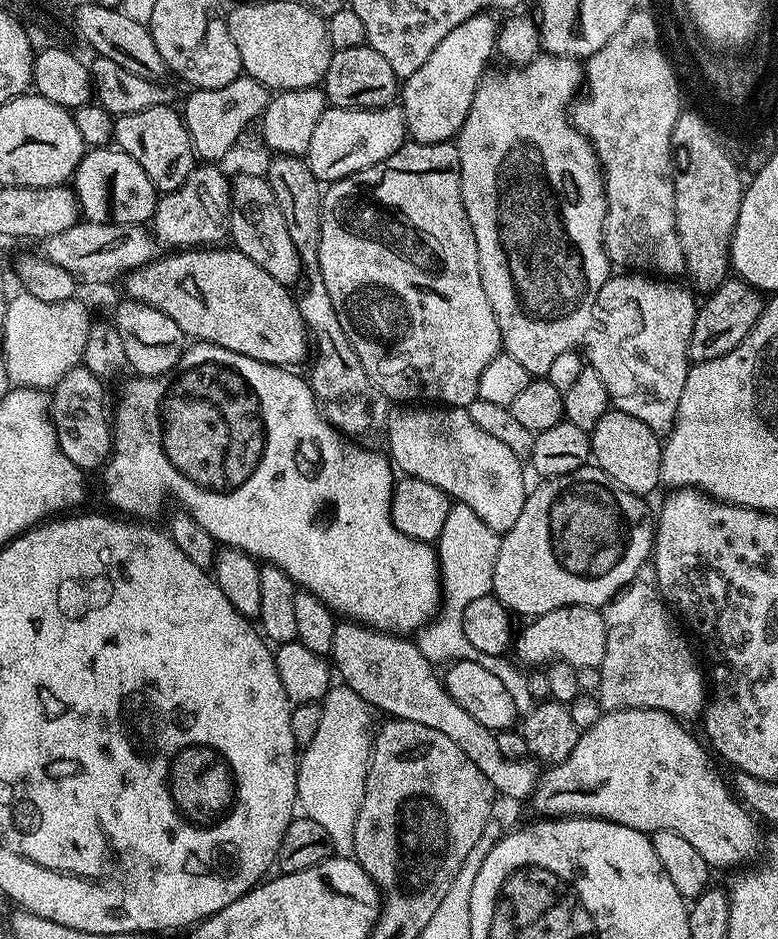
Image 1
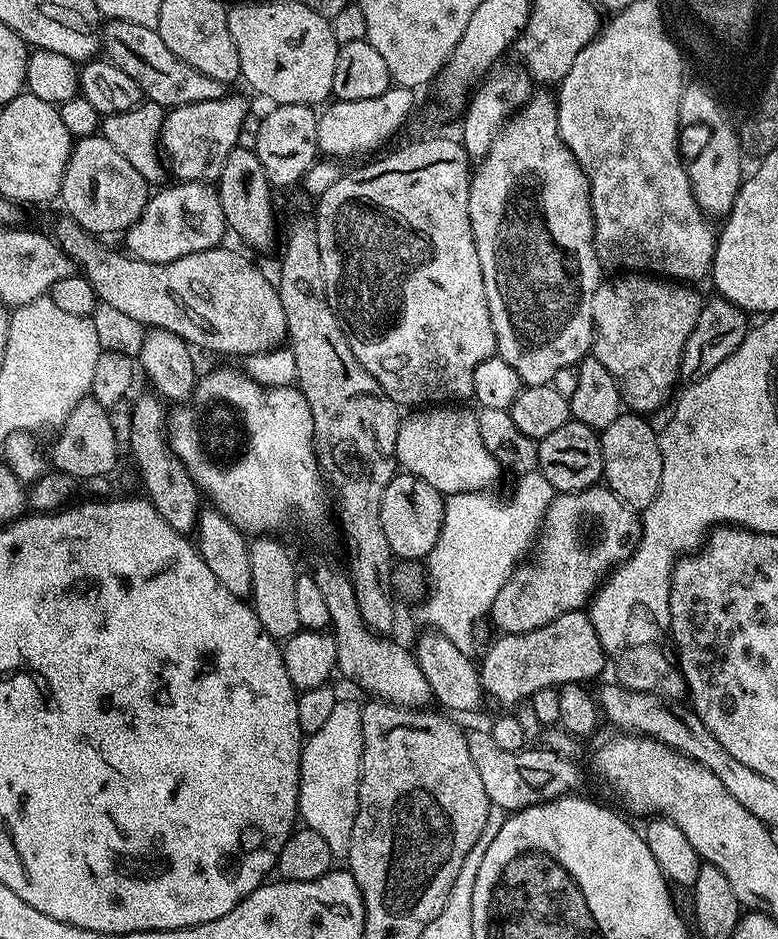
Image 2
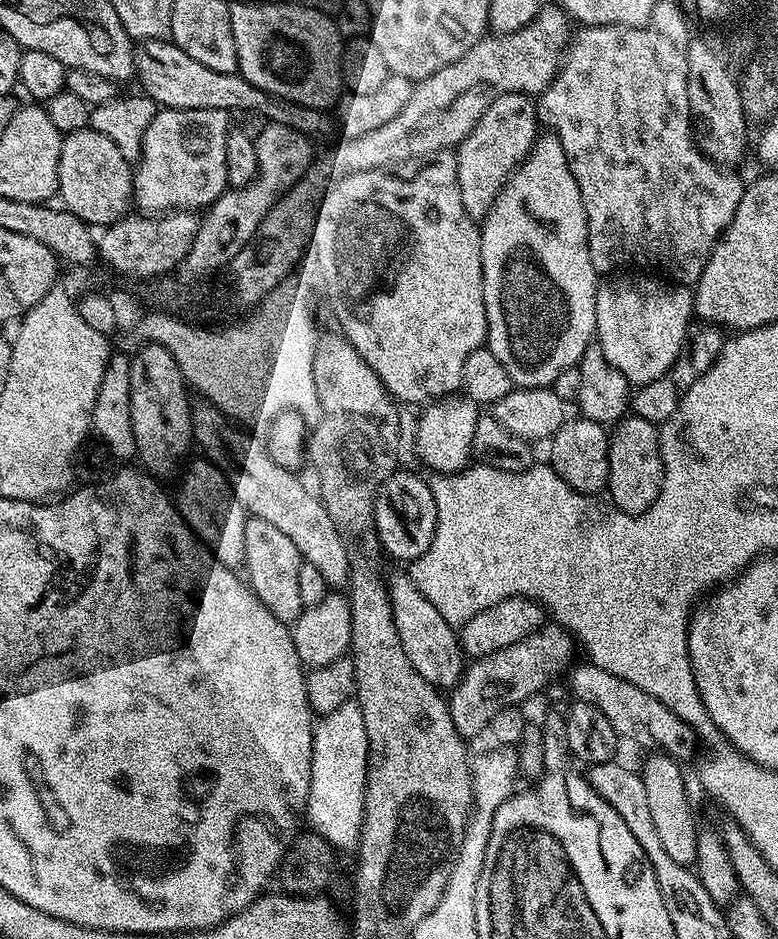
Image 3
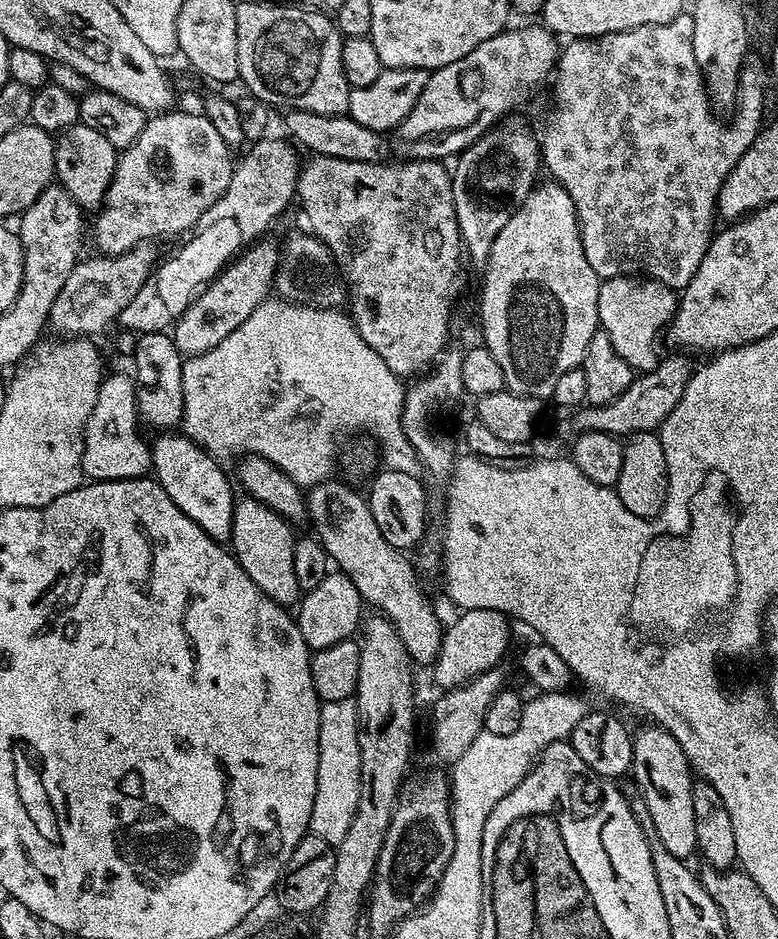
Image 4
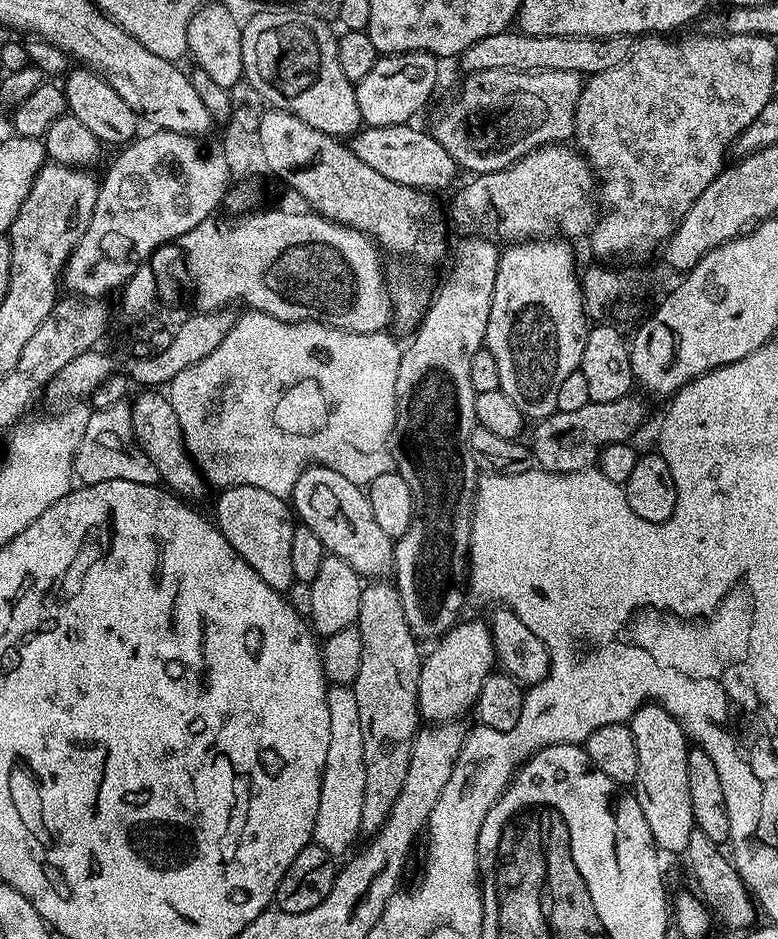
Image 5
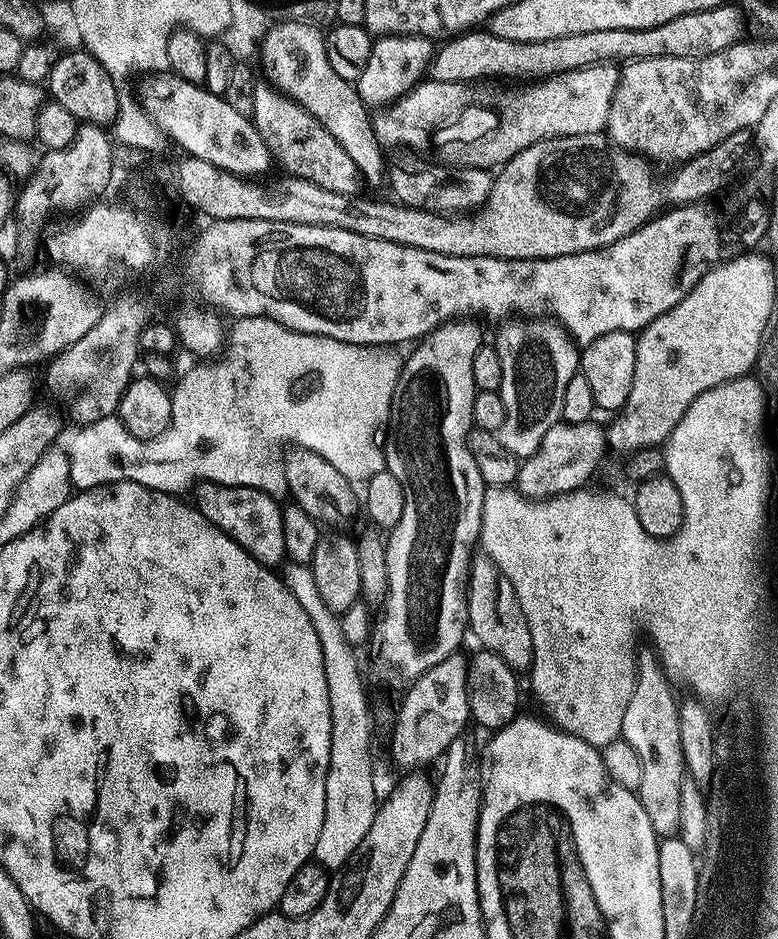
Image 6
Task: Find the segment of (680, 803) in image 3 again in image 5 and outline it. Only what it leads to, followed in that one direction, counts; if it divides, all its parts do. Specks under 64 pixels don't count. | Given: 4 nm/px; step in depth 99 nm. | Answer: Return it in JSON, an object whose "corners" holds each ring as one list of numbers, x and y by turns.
{"corners":[[646,703,632,716,630,727,636,739,638,750,638,770,634,781,634,795,642,814,646,814,646,826,650,826,652,841,661,853,683,854,690,842,690,834,696,831,694,810,690,806,690,782,686,778,686,758,690,741,682,726,664,709,661,704]]}

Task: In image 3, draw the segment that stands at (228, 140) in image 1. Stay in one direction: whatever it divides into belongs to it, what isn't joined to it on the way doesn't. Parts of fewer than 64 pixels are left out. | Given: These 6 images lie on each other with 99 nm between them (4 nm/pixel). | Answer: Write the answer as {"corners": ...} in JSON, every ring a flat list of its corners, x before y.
{"corners":[[160,108,146,126,140,158,132,178,135,207,144,214,204,210,229,187,226,178,226,138,229,113,222,110]]}

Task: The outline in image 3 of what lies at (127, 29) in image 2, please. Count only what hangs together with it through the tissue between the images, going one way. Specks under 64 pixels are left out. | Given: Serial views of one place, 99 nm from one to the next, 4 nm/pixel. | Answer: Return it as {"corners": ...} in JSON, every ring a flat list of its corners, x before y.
{"corners":[[171,39,163,40,146,40,142,46,135,49,136,54,136,71,135,79,140,79,143,95,150,97,153,102,160,108,177,108,178,110,222,110,229,114,247,114,249,112,257,112,264,116,265,121,281,124,282,126,290,126,294,130,298,130,302,135,307,136,313,142,319,140,333,139,332,124,334,128,334,120,328,117,327,111,319,108,311,108,310,106,302,106,295,104,289,100,284,100,280,96,271,96,266,90,258,90,258,86,254,86,245,76,241,76,239,71,219,72,218,70,210,70,210,66,202,66,202,62,190,58,190,54,186,54,186,50,182,50,177,44,173,44]]}

